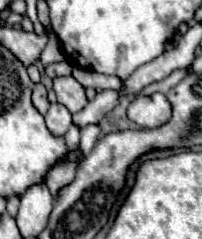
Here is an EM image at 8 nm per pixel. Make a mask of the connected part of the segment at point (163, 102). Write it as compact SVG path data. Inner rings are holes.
M164 94L134 98L128 108L128 118L142 128L160 128L170 122L172 106Z

